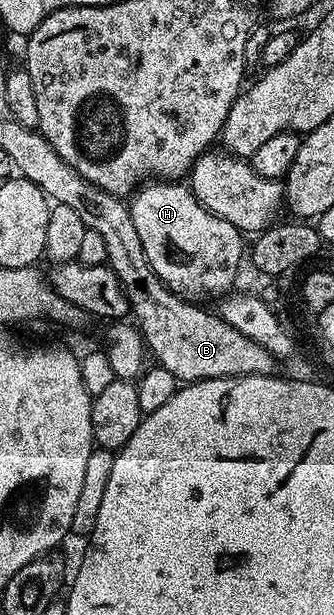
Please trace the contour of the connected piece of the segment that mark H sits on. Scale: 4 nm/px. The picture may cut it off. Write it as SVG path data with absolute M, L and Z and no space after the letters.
M162 179L152 180L150 183L144 183L136 188L133 196L129 201L131 218L137 227L137 236L141 238L141 247L145 247L145 259L149 259L149 267L153 267L153 271L158 275L173 292L181 297L188 299L203 299L199 297L215 297L226 294L232 288L231 285L235 281L235 276L239 273L239 264L245 261L245 245L243 249L244 234L240 233L237 227L233 227L233 223L229 223L225 219L221 219L217 215L210 213L198 199L191 194L190 188L183 183L168 183Z

